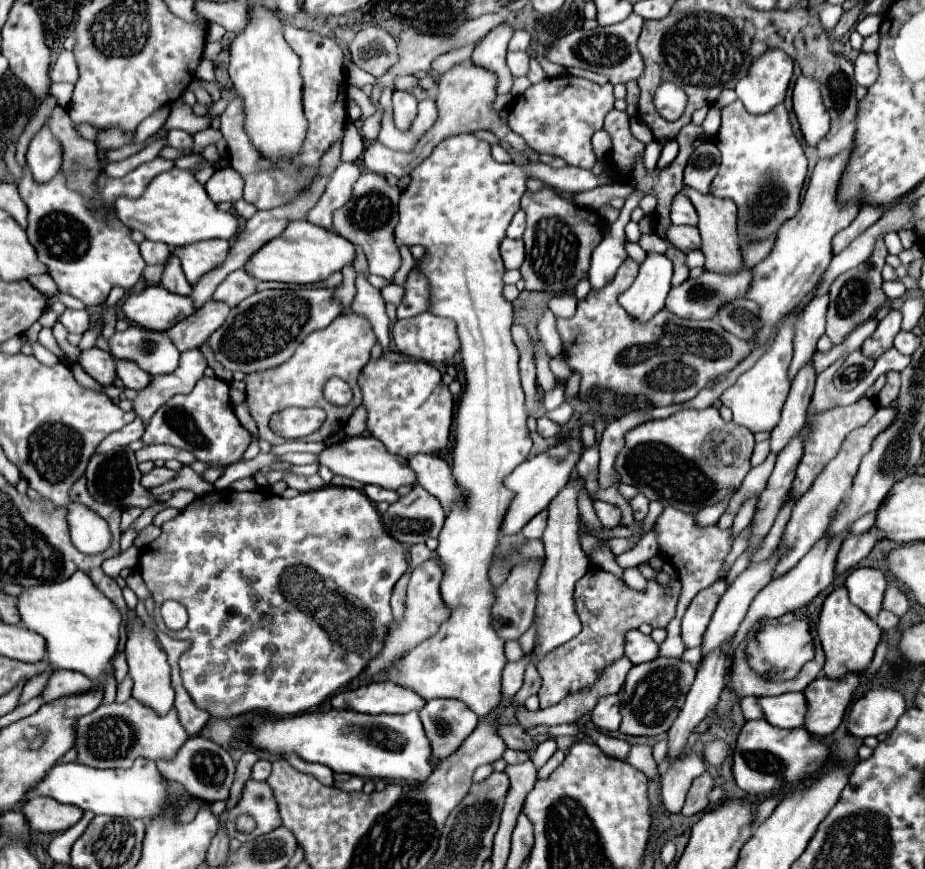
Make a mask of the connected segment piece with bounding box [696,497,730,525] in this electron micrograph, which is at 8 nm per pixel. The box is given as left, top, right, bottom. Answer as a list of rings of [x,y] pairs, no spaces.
[[[726,497],[724,501],[718,501],[714,505],[706,505],[704,509],[700,509],[696,513],[696,521],[700,521],[700,525],[712,525],[712,523],[718,523],[718,519],[722,517],[722,513],[726,511],[730,503],[730,497]]]

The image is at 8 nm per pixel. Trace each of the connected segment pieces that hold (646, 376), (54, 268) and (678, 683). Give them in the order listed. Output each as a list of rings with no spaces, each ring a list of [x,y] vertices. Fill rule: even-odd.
[[[628,257],[616,277],[598,293],[588,293],[584,301],[578,303],[576,315],[570,319],[558,319],[556,327],[564,341],[564,353],[568,357],[568,363],[574,371],[582,375],[580,381],[580,399],[588,399],[594,387],[612,389],[618,395],[644,395],[648,401],[652,401],[656,407],[672,405],[672,403],[684,403],[698,395],[700,389],[706,387],[706,383],[714,381],[718,375],[732,371],[742,359],[750,355],[750,343],[740,341],[732,333],[728,333],[716,319],[708,321],[692,321],[692,319],[680,319],[666,309],[662,309],[648,325],[636,325],[632,317],[622,309],[618,303],[618,297],[628,289],[630,281],[636,279],[638,265]]]
[[[24,167],[18,191],[22,201],[28,205],[28,241],[36,249],[38,259],[48,267],[48,275],[58,285],[60,293],[68,293],[80,299],[86,307],[94,307],[106,301],[114,285],[124,289],[132,289],[136,285],[144,269],[144,259],[140,257],[138,245],[130,239],[130,229],[114,217],[114,211],[112,221],[116,221],[116,225],[100,225],[100,221],[84,209],[84,197],[80,197],[80,193],[72,193],[64,185],[62,171],[52,181],[36,185],[28,167]]]
[[[656,657],[654,661],[634,665],[618,693],[620,705],[620,731],[624,735],[662,735],[668,733],[674,719],[678,717],[684,697],[692,687],[696,677],[696,667],[676,657]]]

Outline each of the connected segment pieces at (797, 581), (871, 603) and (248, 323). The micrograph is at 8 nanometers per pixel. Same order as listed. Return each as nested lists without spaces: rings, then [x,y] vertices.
[[[836,541],[836,545],[814,545],[814,549],[810,549],[808,555],[804,555],[794,569],[790,569],[788,573],[784,573],[782,577],[772,579],[772,581],[756,595],[756,599],[752,601],[752,605],[750,605],[750,609],[748,609],[746,619],[742,621],[742,625],[740,625],[740,629],[738,629],[738,633],[736,633],[736,639],[734,639],[734,645],[732,645],[732,649],[730,649],[730,657],[728,657],[728,667],[730,667],[732,653],[734,653],[736,645],[746,639],[748,629],[750,629],[758,619],[778,619],[778,617],[782,617],[784,613],[792,613],[792,611],[808,605],[820,591],[824,591],[824,589],[834,581],[836,549],[840,549],[840,541]]]
[[[858,567],[846,579],[846,589],[850,593],[850,601],[862,609],[870,619],[876,619],[878,611],[882,609],[884,591],[886,591],[886,577],[880,569]]]
[[[326,287],[260,291],[246,297],[232,309],[228,321],[212,333],[208,345],[212,347],[216,359],[230,371],[252,373],[272,369],[288,361],[306,335],[328,327],[342,313],[342,309],[342,301],[334,299],[334,289]]]

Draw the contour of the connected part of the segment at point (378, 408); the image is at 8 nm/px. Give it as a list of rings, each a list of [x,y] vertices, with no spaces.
[[[388,359],[370,361],[358,379],[362,389],[362,405],[366,407],[366,425],[372,437],[384,443],[384,447],[410,459],[418,453],[444,453],[450,439],[454,397],[448,385],[442,381],[440,371],[424,361],[394,363]]]

